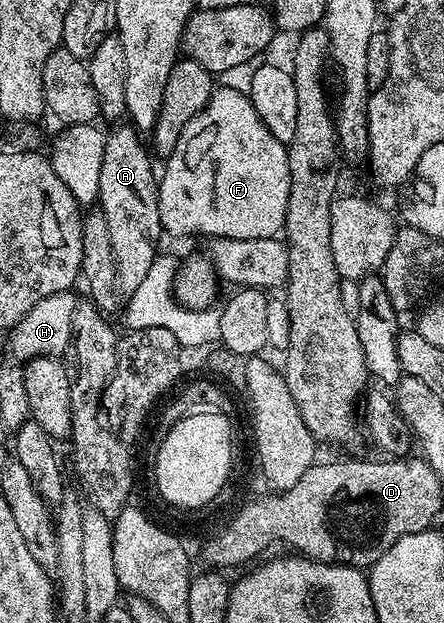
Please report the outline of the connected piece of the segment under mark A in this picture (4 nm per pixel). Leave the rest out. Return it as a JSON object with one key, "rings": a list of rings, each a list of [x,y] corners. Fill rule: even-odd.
{"rings":[[[129,124],[114,126],[117,127],[105,135],[98,199],[99,208],[103,216],[107,216],[107,228],[111,232],[117,288],[122,295],[128,296],[135,292],[135,288],[139,288],[139,283],[146,278],[159,253],[157,237],[163,234],[157,207],[159,178],[155,170],[153,174],[154,159],[146,143],[145,146],[141,143],[142,135]]]}

